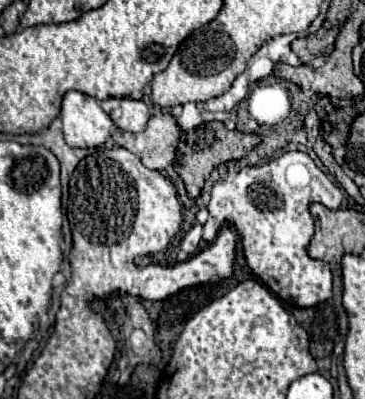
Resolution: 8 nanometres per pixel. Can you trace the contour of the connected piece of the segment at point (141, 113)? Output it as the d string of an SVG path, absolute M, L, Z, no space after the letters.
M105 99L101 101L103 111L107 111L111 115L111 119L115 121L117 127L121 127L123 131L131 131L131 133L139 133L147 127L147 121L151 117L147 105L143 101L135 101L135 99Z

